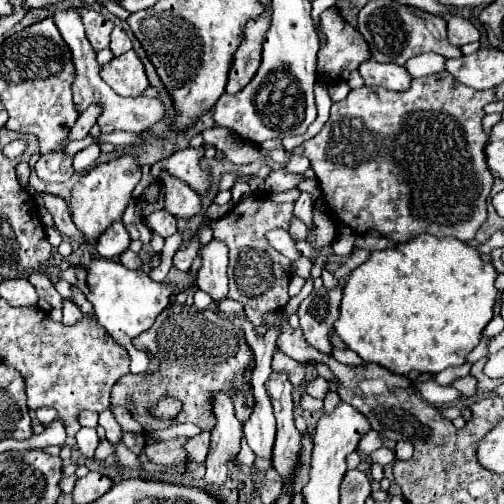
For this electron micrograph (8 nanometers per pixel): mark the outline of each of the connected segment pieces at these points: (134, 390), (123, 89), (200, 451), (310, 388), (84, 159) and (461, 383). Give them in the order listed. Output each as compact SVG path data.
M172 305L162 311L154 325L134 339L136 349L148 351L160 359L160 371L154 375L128 373L112 389L112 405L134 407L134 419L142 423L146 432L169 428L171 420L153 418L149 409L164 396L182 401L182 411L174 417L174 423L196 423L202 429L210 429L214 419L210 411L212 391L224 391L230 395L234 387L244 387L242 377L250 363L250 347L244 341L242 329L232 321L218 317L212 309L198 309L194 305Z
M128 51L120 57L112 57L110 63L100 67L100 77L124 97L140 97L148 87L146 71L140 57L134 51Z
M204 431L204 433L196 435L196 437L192 437L192 439L188 441L186 449L188 449L188 453L190 453L190 457L192 457L194 461L204 463L204 461L206 461L206 455L210 453L210 433Z
M316 377L312 383L306 385L306 393L312 395L312 397L316 397L316 399L324 399L328 391L330 391L330 385L328 385L328 381L322 379L322 377Z
M88 145L86 149L82 149L82 151L78 151L78 153L74 155L74 169L76 169L78 173L86 171L88 167L92 167L92 165L96 163L98 157L100 157L98 145Z
M467 375L463 378L455 380L452 384L452 387L457 389L461 394L472 397L476 392L477 381L472 375Z

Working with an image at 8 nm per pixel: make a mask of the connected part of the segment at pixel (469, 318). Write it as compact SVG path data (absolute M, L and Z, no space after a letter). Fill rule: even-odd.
M418 235L410 243L372 251L368 261L348 275L334 331L366 363L382 365L398 375L406 375L412 369L440 373L446 367L462 365L466 357L456 357L456 353L466 355L480 343L484 327L494 317L492 309L498 295L494 287L496 277L498 271L494 265L482 261L472 245L454 237L438 239L434 235Z

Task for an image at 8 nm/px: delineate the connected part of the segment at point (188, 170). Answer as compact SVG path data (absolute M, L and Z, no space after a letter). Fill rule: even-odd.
M188 147L184 151L176 151L168 159L160 159L152 165L152 183L160 183L162 171L166 171L170 177L182 179L190 185L198 195L208 195L212 189L212 177L210 173L200 168L200 159L204 155L202 147Z

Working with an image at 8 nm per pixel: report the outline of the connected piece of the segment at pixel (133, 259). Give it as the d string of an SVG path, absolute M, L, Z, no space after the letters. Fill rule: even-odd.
M127 250L120 256L120 263L125 267L132 270L140 270L140 267L143 266L143 263L138 255L133 251Z

